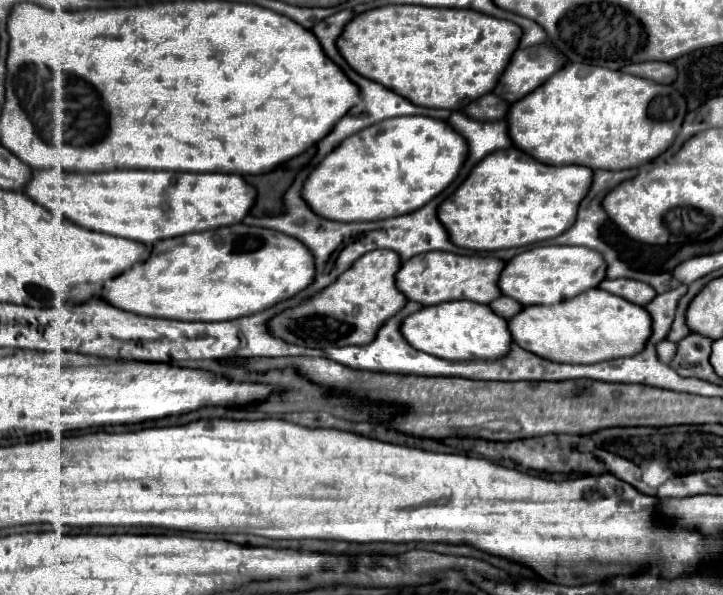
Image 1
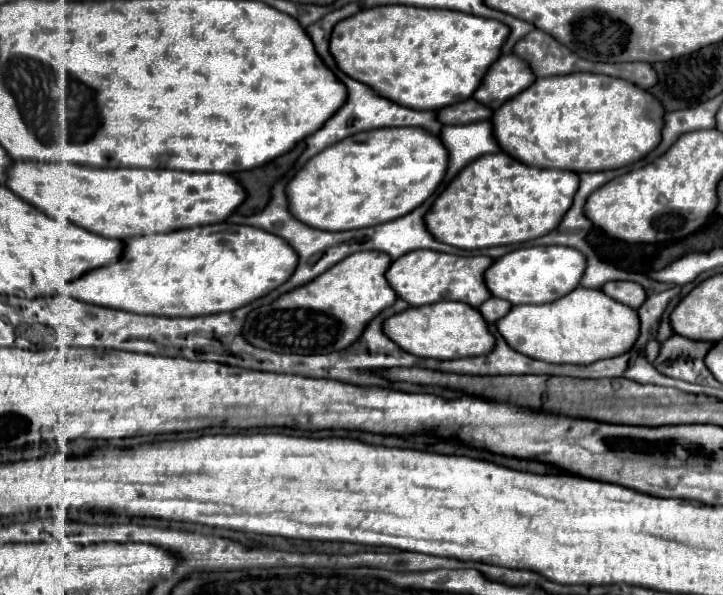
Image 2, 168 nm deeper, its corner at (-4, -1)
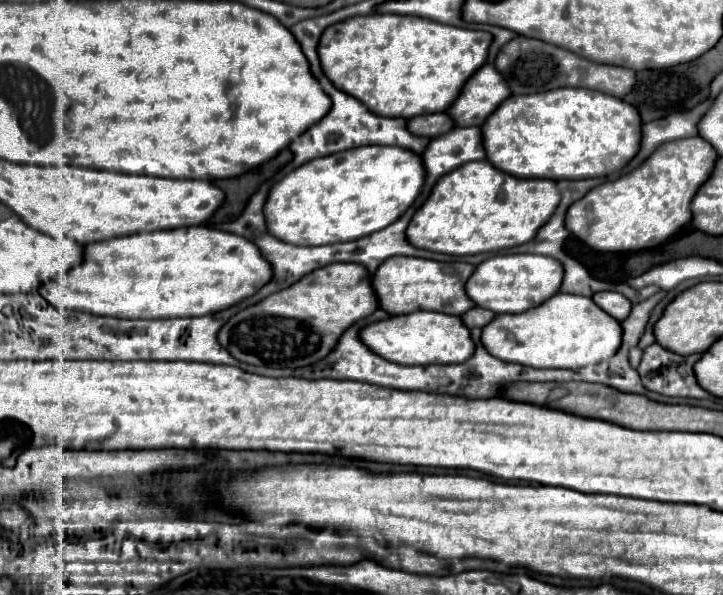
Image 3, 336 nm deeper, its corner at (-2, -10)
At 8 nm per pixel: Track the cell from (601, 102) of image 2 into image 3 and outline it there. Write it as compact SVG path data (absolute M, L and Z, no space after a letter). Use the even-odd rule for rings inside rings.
M556 88L528 96L510 96L490 114L482 126L482 136L488 162L502 172L518 178L576 180L604 176L608 170L620 170L626 162L630 162L640 150L642 120L632 104L610 94L586 88Z

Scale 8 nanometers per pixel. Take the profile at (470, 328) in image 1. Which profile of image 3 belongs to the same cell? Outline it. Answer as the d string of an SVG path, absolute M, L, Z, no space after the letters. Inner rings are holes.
M412 312L402 316L390 316L380 322L372 322L362 328L360 338L368 348L382 358L388 358L396 364L410 364L410 366L428 366L428 364L458 364L468 360L474 354L474 342L464 326L462 318L450 316L444 312Z

